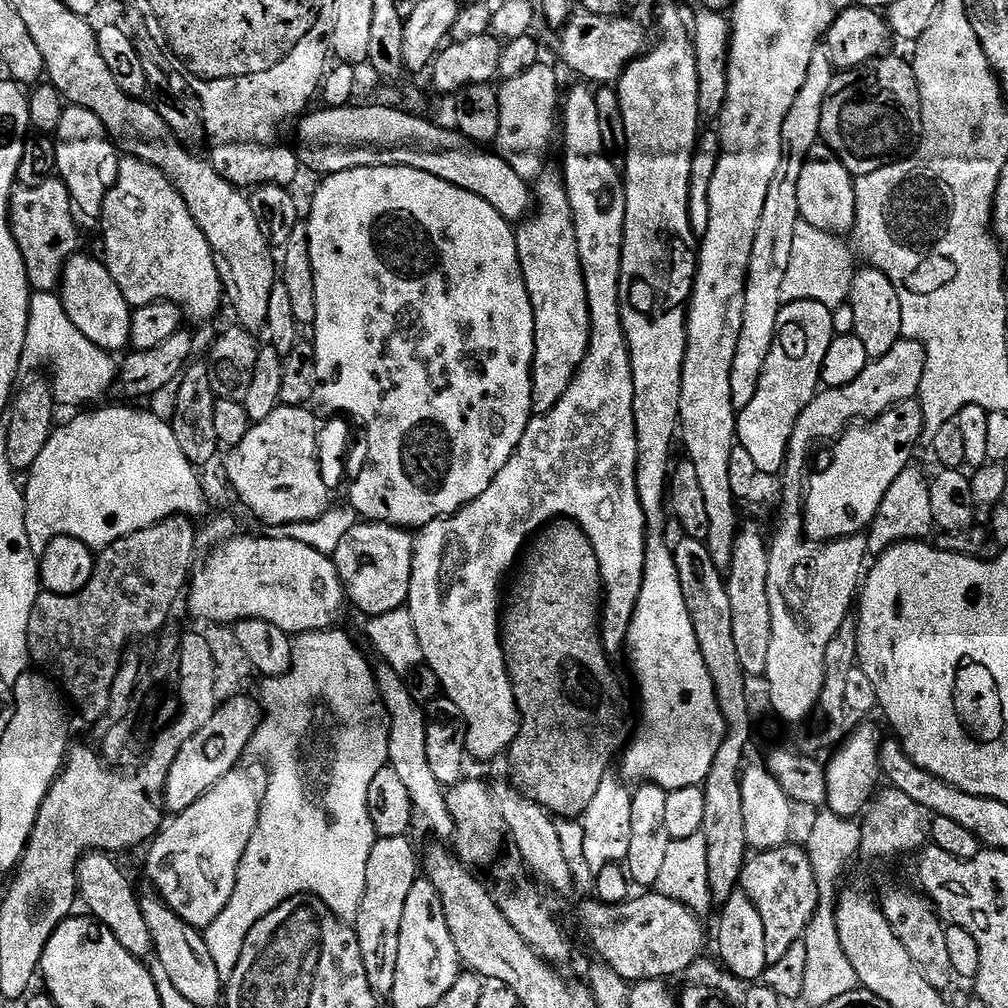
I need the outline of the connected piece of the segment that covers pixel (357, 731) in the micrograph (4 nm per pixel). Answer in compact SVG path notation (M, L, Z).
M338 630L305 632L295 641L290 670L286 674L263 681L263 719L260 720L256 732L253 734L251 747L257 748L262 755L268 756L268 761L266 761L267 767L270 769L268 793L260 811L260 821L250 838L250 846L246 846L246 854L242 854L234 894L230 894L230 902L226 902L226 910L222 910L222 914L218 914L218 918L214 918L214 922L209 928L203 929L206 946L210 946L210 954L214 954L216 965L222 970L231 970L238 966L238 962L242 958L243 943L246 942L250 930L254 929L255 924L265 918L266 914L270 914L270 910L282 906L282 902L286 902L290 898L305 894L316 896L338 919L345 922L355 921L358 910L362 906L362 894L366 894L366 862L370 862L370 850L374 850L378 839L378 834L374 830L374 822L370 822L370 810L368 809L370 782L374 782L378 770L382 770L388 764L389 719L388 711L384 707L383 698L380 696L374 679L373 665L367 664L346 633L336 631Z

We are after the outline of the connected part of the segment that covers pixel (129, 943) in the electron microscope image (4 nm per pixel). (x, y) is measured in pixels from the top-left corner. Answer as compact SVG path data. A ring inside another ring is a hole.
M93 851L85 855L76 870L78 896L92 919L99 920L112 933L118 942L122 942L124 949L137 958L148 958L153 955L152 935L150 926L146 926L146 918L142 918L140 901L137 893L132 893L132 884L124 877L124 872L115 864L111 855Z

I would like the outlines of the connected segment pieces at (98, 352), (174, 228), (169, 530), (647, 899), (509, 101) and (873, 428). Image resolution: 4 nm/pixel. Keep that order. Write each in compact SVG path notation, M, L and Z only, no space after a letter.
M32 292L32 301L28 304L28 329L26 330L26 346L24 353L20 359L21 365L25 369L40 368L43 364L49 364L52 367L52 376L50 375L50 383L52 386L52 395L57 405L64 404L84 404L80 406L88 406L91 400L96 400L108 387L113 387L114 381L118 376L118 364L109 353L103 352L98 346L94 346L94 342L90 342L90 338L86 338L86 334L82 334L82 330L78 330L78 326L74 326L74 322L70 322L70 318L66 314L66 310L62 306L59 295L50 292Z
M125 155L117 170L116 181L104 199L98 223L104 231L103 262L133 309L152 304L155 300L168 300L179 306L187 319L189 316L192 320L208 320L219 310L220 304L222 308L224 287L214 266L210 242L206 242L206 234L198 230L198 222L194 222L182 194L178 194L176 187L157 168L142 162L137 156Z
M182 515L171 516L170 518L166 518L162 522L158 522L152 528L147 528L146 530L142 530L141 532L135 532L134 534L130 534L126 538L122 538L118 542L114 542L113 544L110 545L109 548L103 549L103 551L101 551L99 553L99 555L96 556L96 565L94 566L94 574L90 578L90 582L86 582L86 586L82 589L82 591L76 592L72 596L55 596L55 594L52 592L41 591L40 597L37 598L37 600L34 602L34 610L30 614L30 626L28 627L28 655L30 657L31 663L33 665L35 665L35 667L37 669L43 670L45 673L47 673L47 675L49 677L51 677L51 679L53 681L55 681L55 683L57 685L59 685L59 687L61 689L63 689L63 691L66 693L66 696L67 696L66 691L68 691L69 697L67 696L67 699L70 701L70 704L71 704L70 699L72 699L72 704L74 707L76 707L76 712L78 715L81 716L82 719L89 720L89 722L95 722L95 721L101 720L101 718L103 718L103 716L106 714L106 710L110 706L110 694L112 693L112 687L114 686L114 678L118 674L118 670L120 669L120 663L122 663L124 661L125 652L129 651L131 644L128 644L128 643L130 643L131 640L138 639L139 636L154 635L155 632L158 631L159 628L162 627L164 623L166 623L167 621L169 622L170 617L171 617L171 607L173 605L174 598L177 597L179 591L182 591L189 587L190 577L193 575L193 572L194 572L194 567L192 568L192 562L196 558L196 536L197 536L197 540L198 540L198 528L197 528L197 532L196 532L196 528L192 524L195 524L195 523L193 523L193 521L191 519L189 519L189 517L187 517L187 516L182 516Z
M659 894L629 898L623 904L602 904L599 900L589 899L589 904L580 908L580 928L588 939L588 944L597 952L599 963L610 966L629 982L642 980L664 980L668 976L687 973L695 960L699 960L704 948L704 928L700 925L701 917L686 906L674 902Z
M547 63L535 64L530 70L518 74L512 80L505 80L499 85L500 97L500 121L498 122L498 134L494 141L495 151L523 180L532 182L544 171L548 156L548 147L552 144L552 135L558 132L558 105L562 100L562 92L556 89L556 72L547 68Z
M916 398L904 400L871 422L849 427L835 441L828 469L807 481L802 505L805 533L816 542L867 533L886 490L913 463L912 451L923 434L924 411Z

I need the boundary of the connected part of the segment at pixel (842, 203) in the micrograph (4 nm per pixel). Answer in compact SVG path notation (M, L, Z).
M817 142L812 147L812 155L802 166L802 175L798 177L798 210L800 219L810 226L814 226L823 232L844 234L844 231L853 227L856 218L856 186L852 173L846 170L842 161L833 158L832 151L827 144Z

